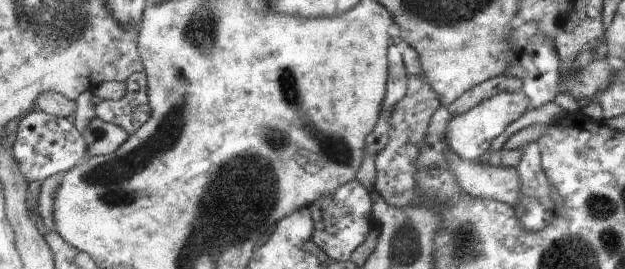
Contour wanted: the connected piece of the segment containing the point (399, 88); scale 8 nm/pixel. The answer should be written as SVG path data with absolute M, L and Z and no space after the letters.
M402 46L389 47L389 64L388 96L384 100L383 111L391 112L394 106L408 94L409 76L404 64Z

